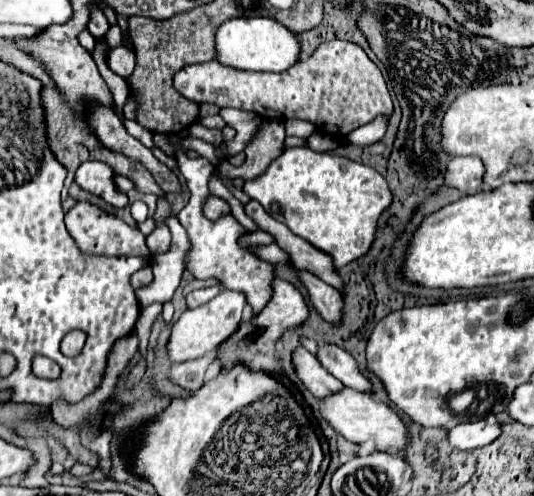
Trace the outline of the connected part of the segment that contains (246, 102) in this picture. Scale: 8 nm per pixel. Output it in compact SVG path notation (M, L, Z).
M331 40L331 42L321 44L311 58L299 60L293 68L289 68L281 74L245 72L245 70L237 70L237 68L227 68L227 66L219 64L217 60L203 62L203 64L191 64L175 74L175 88L189 100L215 104L219 108L239 108L239 110L255 112L259 116L273 116L277 120L287 120L287 118L309 120L319 130L333 132L333 136L347 136L355 128L371 122L377 114L391 116L391 112L393 112L391 96L385 86L385 78L383 78L381 70L367 58L367 54L357 44L343 42L343 40Z

